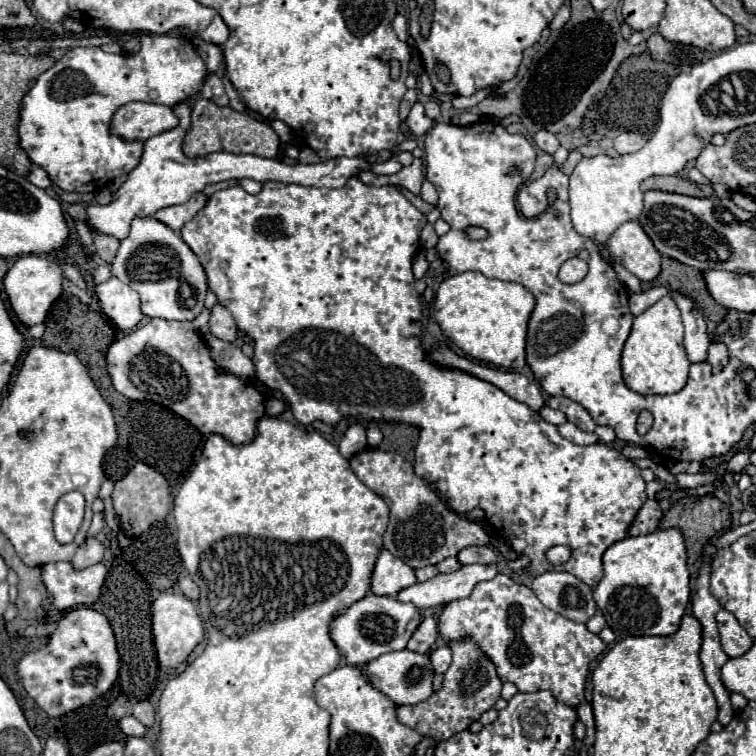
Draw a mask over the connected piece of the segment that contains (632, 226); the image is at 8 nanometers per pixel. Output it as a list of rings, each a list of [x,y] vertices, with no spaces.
[[[624,222],[604,244],[612,258],[642,282],[652,282],[660,274],[662,256],[654,248],[638,222]]]

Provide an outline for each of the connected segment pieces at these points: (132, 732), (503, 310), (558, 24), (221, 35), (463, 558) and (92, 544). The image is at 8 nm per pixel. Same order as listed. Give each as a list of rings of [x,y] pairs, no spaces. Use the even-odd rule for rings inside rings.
[[[126,716],[126,718],[122,718],[119,722],[122,732],[128,734],[128,736],[142,736],[144,730],[146,730],[134,716]]]
[[[462,272],[446,278],[438,286],[434,310],[442,332],[468,356],[506,370],[526,366],[524,344],[534,296],[522,284],[486,278],[480,272]]]
[[[562,4],[562,6],[558,8],[554,20],[550,22],[550,28],[552,28],[552,30],[560,30],[560,28],[568,22],[568,18],[570,18],[570,6],[568,6],[568,4]]]
[[[216,16],[214,20],[212,20],[212,24],[204,30],[204,32],[200,32],[198,36],[202,38],[202,40],[206,40],[206,42],[212,42],[212,44],[224,44],[226,42],[226,38],[228,38],[228,34],[230,34],[230,30],[228,30],[228,26],[224,24],[224,20],[222,20],[222,16]]]
[[[468,546],[458,552],[458,562],[462,566],[466,564],[494,564],[497,561],[497,555],[492,546]]]
[[[88,538],[88,540],[76,550],[76,554],[74,554],[74,558],[72,558],[72,566],[74,566],[76,570],[84,570],[84,568],[88,568],[88,566],[92,566],[92,564],[102,562],[102,558],[104,558],[104,546],[102,546],[96,538]]]

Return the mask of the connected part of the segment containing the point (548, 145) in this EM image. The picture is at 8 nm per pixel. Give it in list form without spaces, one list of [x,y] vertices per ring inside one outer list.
[[[548,130],[536,132],[536,134],[534,134],[534,142],[536,142],[544,152],[548,152],[548,154],[554,154],[554,150],[560,146],[558,138],[556,138],[552,132],[548,132]]]

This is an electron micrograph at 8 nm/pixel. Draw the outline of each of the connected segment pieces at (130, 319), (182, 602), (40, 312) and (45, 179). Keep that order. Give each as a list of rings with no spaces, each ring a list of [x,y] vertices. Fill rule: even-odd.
[[[114,276],[96,286],[96,296],[103,314],[118,330],[132,330],[144,318],[136,292]]]
[[[172,590],[162,592],[152,604],[152,634],[154,634],[154,646],[160,666],[162,668],[180,666],[192,654],[196,644],[204,638],[204,626],[196,612],[194,602],[180,592],[172,592]]]
[[[36,254],[20,256],[12,264],[12,268],[8,270],[8,274],[4,278],[4,290],[8,294],[10,306],[16,312],[18,320],[30,328],[34,324],[44,322],[52,302],[60,296],[60,292],[62,292],[62,268],[44,256],[36,256]]]
[[[36,166],[32,172],[30,172],[30,176],[28,176],[28,180],[32,182],[32,184],[36,184],[36,186],[40,186],[40,188],[48,188],[50,184],[52,184],[52,180],[50,180],[50,176],[48,176],[48,172],[44,170],[44,168],[40,168],[40,166]]]

